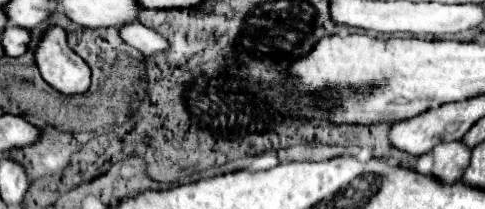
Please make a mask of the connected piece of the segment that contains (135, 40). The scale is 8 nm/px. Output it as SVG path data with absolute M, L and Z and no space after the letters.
M140 22L118 28L118 34L128 46L140 50L144 56L154 56L156 52L164 52L168 48L168 42L156 30L146 28Z

